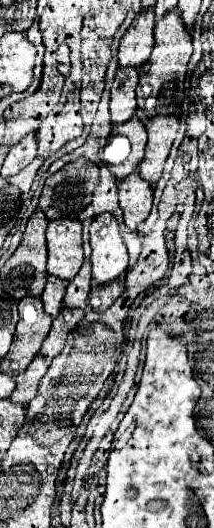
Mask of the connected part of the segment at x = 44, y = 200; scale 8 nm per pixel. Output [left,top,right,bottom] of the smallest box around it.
[39,163,97,221]

